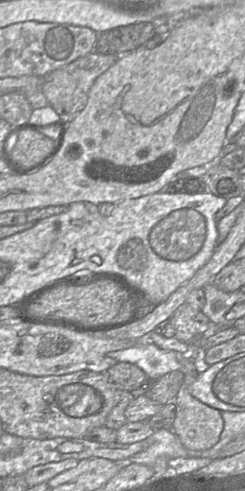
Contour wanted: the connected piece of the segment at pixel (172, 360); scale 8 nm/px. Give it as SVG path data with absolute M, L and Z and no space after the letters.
M145 338L137 340L133 347L107 353L108 357L117 362L135 364L152 380L157 380L172 371L181 370L179 355L182 354L161 349Z

